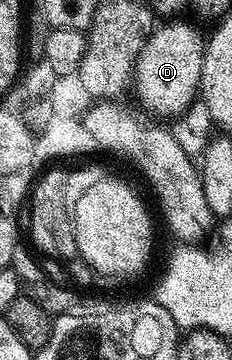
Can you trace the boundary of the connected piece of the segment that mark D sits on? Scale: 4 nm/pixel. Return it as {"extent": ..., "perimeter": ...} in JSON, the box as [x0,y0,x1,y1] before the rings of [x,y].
{"extent":[135,17,205,117],"perimeter":[[[175,17],[164,25],[156,26],[138,62],[135,63],[135,87],[139,95],[148,103],[156,116],[168,115],[174,117],[185,110],[188,105],[196,102],[200,94],[201,65],[203,64],[203,48],[205,46],[204,32],[199,32],[191,23]]]}

